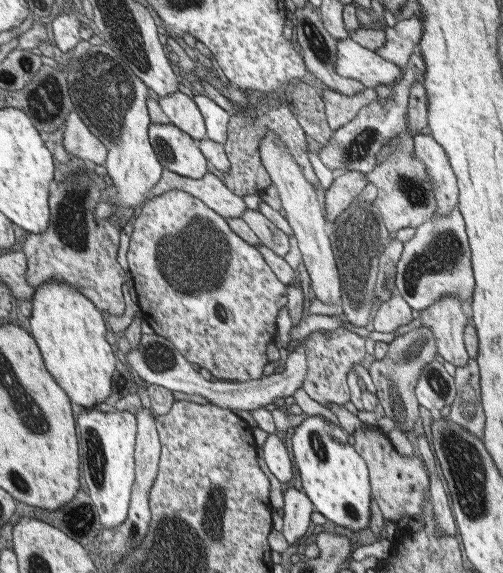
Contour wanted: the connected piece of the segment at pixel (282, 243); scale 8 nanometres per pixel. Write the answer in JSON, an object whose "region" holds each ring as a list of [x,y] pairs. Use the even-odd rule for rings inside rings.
{"region":[[[248,208],[242,218],[255,231],[265,246],[272,248],[279,256],[283,257],[289,254],[289,248],[291,248],[289,235],[260,210]]]}

